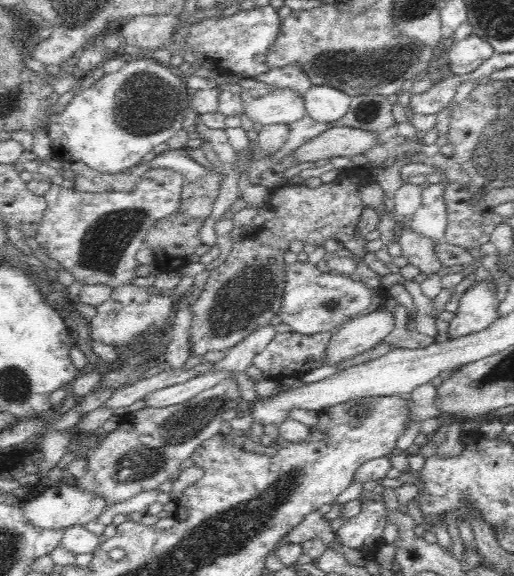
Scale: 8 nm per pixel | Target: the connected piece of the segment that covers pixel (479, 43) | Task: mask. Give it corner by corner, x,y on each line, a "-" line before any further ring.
471,34
456,41
450,50
451,72
458,76
471,76
495,53
495,49
484,38

